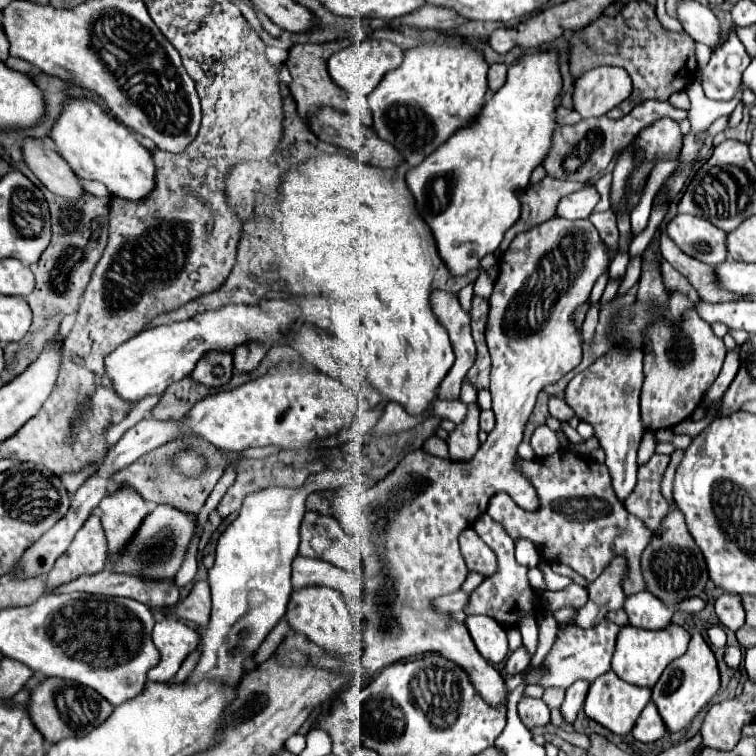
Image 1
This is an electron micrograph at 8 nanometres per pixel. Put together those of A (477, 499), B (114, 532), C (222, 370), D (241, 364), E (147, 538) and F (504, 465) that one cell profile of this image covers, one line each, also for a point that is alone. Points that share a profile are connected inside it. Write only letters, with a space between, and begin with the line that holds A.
A F
B
C
D
E

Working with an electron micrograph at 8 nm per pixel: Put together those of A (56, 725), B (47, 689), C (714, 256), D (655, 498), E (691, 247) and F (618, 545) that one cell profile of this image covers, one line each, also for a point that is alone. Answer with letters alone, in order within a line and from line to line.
A B
C E
D
F

